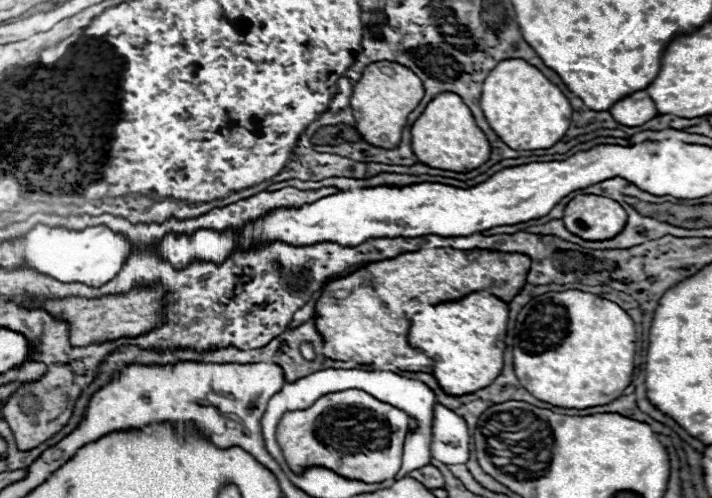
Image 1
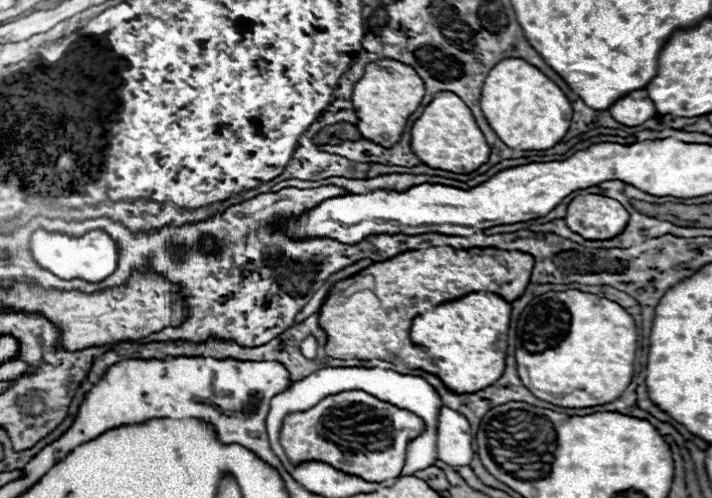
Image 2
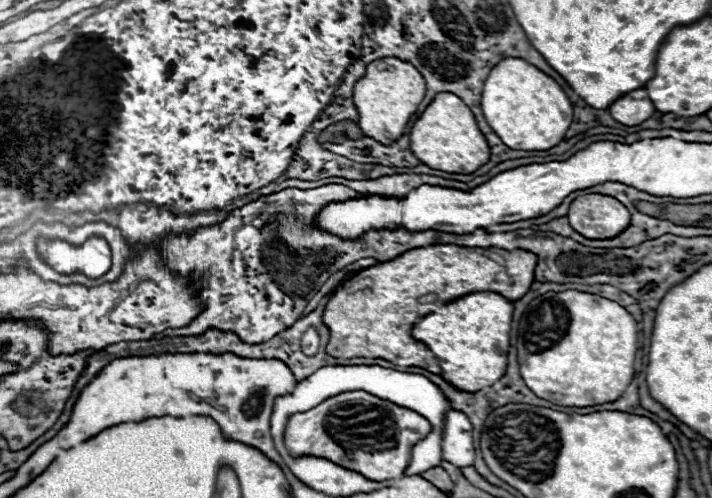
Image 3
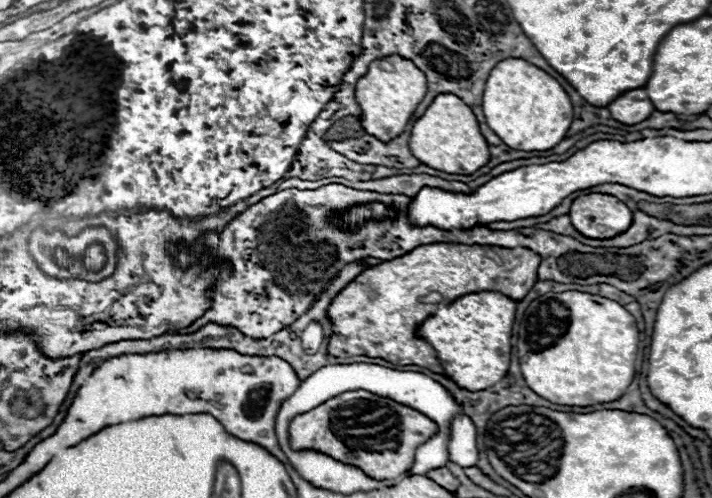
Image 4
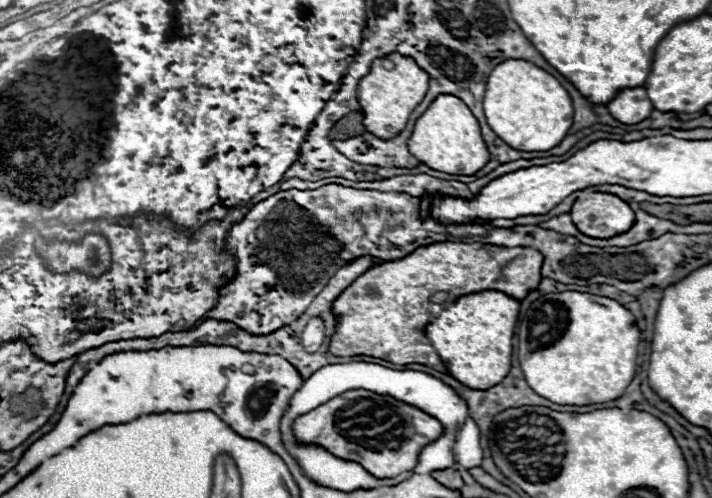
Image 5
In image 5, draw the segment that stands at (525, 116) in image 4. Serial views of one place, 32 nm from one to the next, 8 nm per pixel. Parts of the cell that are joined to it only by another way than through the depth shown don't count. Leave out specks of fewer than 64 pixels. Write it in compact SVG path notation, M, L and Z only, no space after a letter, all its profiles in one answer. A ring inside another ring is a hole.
M508 60L490 72L484 94L484 114L490 128L512 148L546 152L558 146L572 126L574 106L570 94L546 70L530 62Z

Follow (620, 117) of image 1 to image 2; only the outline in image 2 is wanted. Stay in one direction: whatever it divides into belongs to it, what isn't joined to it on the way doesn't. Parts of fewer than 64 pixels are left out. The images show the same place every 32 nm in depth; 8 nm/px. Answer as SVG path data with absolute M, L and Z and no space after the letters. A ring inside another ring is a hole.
M636 90L636 94L626 94L620 102L610 108L612 118L616 118L624 126L638 126L656 114L654 102L648 98L646 90Z

